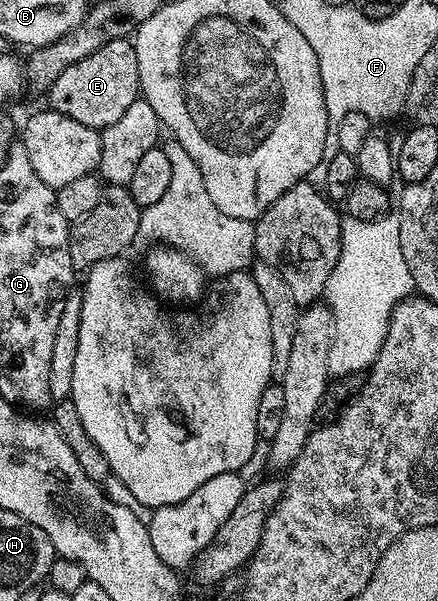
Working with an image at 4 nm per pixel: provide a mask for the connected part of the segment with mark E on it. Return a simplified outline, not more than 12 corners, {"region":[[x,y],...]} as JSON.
{"region":[[130,39],[53,82],[54,111],[96,130],[140,96]]}

